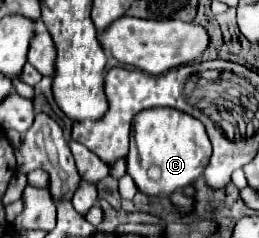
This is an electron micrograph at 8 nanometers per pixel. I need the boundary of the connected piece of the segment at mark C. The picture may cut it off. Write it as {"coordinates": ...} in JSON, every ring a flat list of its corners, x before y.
{"coordinates":[[174,108,142,110,134,118,134,136,130,135,127,173,146,196,170,196,174,190,194,184,208,166,212,154,204,124]]}

